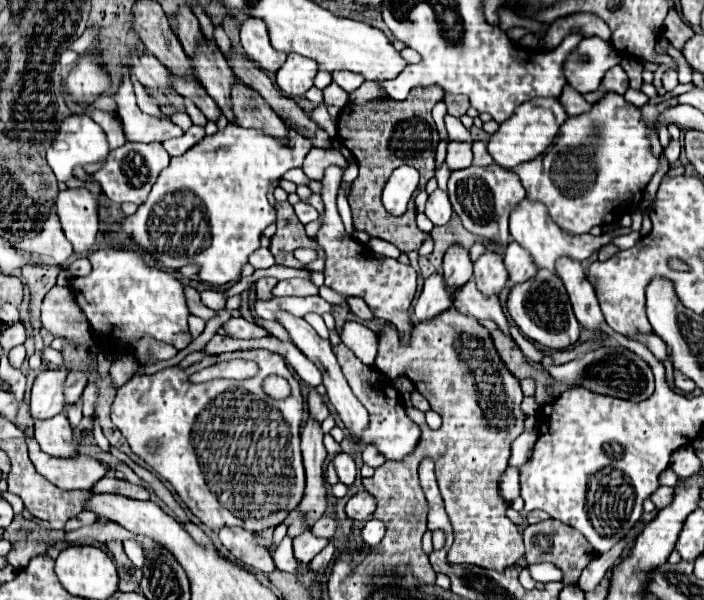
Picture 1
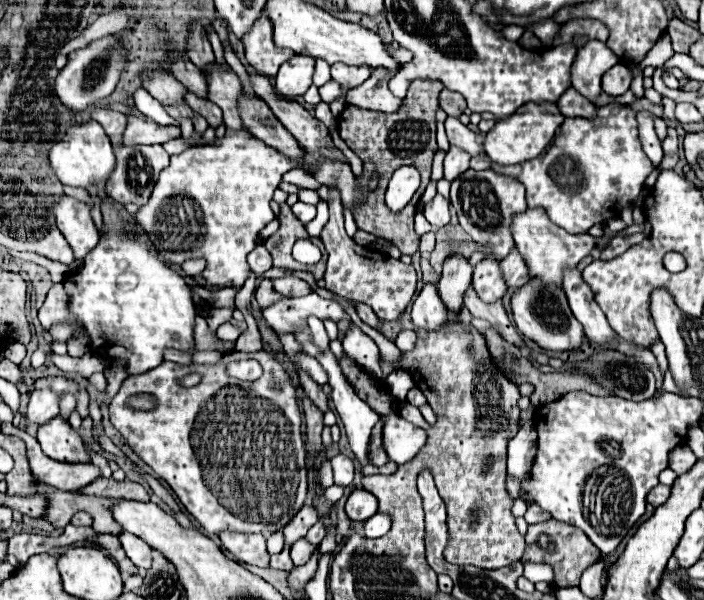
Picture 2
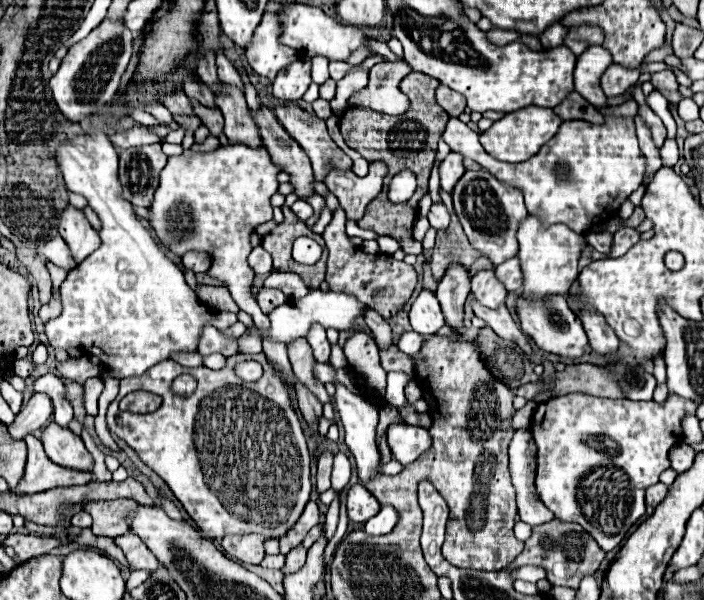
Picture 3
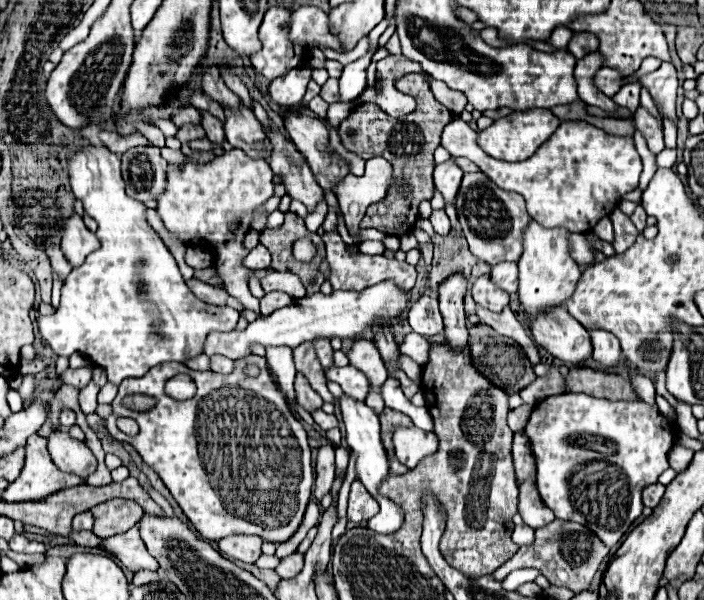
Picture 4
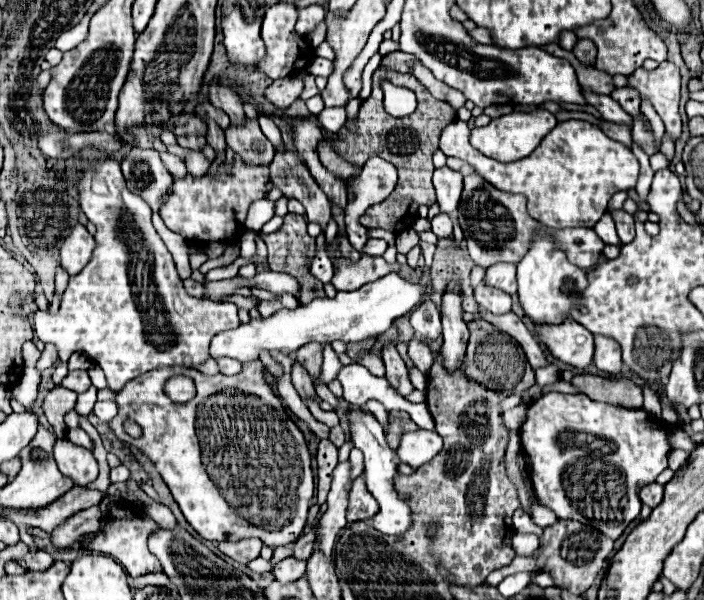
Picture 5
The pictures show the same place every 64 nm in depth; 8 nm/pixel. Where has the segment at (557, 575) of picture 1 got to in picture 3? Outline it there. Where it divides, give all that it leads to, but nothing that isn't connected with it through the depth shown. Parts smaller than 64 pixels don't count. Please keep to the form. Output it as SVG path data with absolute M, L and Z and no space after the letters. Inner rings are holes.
M522 566L516 570L514 580L526 580L526 582L538 582L546 580L546 570L540 566Z

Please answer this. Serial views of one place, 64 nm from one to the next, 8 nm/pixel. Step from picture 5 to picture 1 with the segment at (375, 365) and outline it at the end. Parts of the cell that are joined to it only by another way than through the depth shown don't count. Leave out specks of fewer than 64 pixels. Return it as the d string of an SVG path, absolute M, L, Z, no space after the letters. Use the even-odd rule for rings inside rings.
M348 322L348 326L342 326L340 338L356 354L356 358L360 358L364 364L374 364L378 350L378 338L374 330L362 326L360 322Z

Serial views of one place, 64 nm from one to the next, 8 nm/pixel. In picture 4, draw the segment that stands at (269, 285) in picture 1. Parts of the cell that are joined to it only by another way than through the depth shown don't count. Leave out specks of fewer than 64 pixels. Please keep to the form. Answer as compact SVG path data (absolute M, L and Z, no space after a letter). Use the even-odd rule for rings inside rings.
M268 292L264 298L260 298L260 308L262 314L268 316L272 314L272 310L278 310L280 306L290 306L294 302L294 298L288 298L288 294L284 292Z

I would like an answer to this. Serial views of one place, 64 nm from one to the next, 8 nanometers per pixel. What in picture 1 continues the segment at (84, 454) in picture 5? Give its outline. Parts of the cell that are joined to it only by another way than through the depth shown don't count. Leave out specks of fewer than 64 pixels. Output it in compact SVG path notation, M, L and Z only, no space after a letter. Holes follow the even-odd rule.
M56 414L48 420L34 420L34 438L40 448L58 458L76 456L76 442L72 440L72 428L64 414Z

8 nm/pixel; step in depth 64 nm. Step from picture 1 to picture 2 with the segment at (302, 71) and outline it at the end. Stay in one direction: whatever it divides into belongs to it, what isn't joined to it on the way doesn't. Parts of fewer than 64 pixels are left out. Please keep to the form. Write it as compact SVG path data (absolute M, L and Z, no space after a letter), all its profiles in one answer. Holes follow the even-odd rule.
M294 56L284 66L280 66L276 74L276 92L284 98L302 96L312 86L314 60L308 56Z

